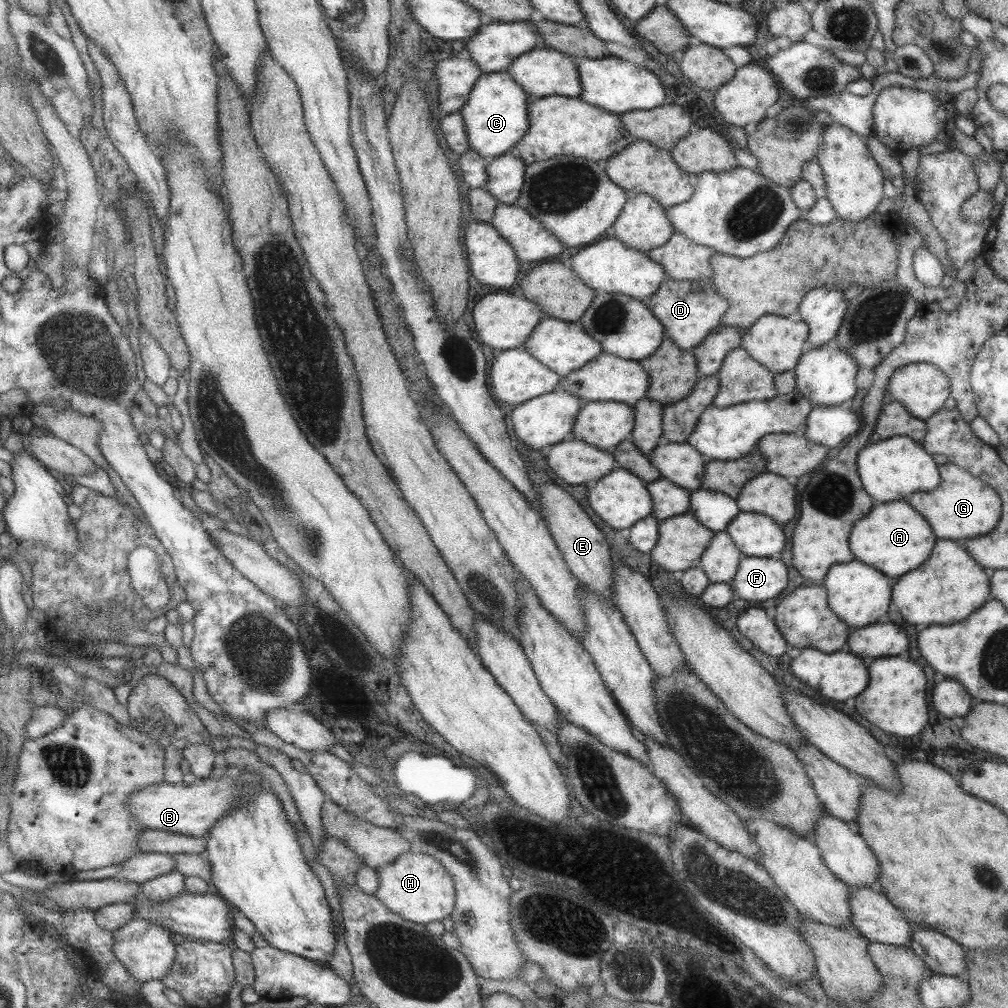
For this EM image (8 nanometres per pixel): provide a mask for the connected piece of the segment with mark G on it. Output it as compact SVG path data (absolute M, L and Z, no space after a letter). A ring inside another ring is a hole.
M946 462L938 465L940 474L939 484L929 492L911 493L906 500L913 510L916 510L929 523L933 534L938 539L947 538L947 540L957 540L957 538L973 538L990 533L999 522L1002 502L999 495L980 478L969 474L964 468L959 468L955 464Z

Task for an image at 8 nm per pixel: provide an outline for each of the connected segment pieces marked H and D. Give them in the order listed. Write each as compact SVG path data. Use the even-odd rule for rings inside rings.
M415 850L404 852L385 866L375 867L374 897L403 920L417 924L441 921L454 907L454 882L438 860Z
M667 278L650 297L641 301L663 325L664 336L681 349L693 348L707 333L719 328L720 316L727 310L728 305L727 301L715 292L709 279L675 281Z

